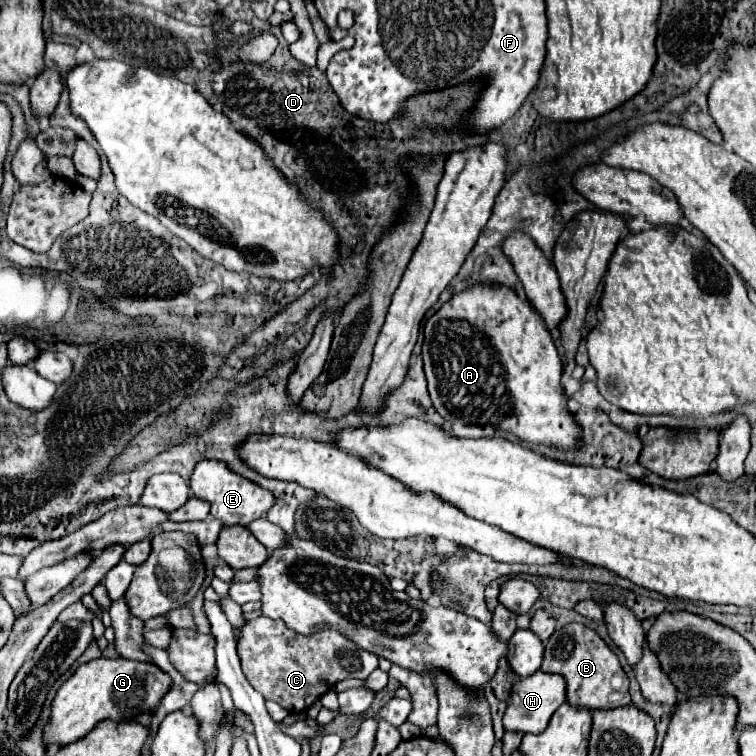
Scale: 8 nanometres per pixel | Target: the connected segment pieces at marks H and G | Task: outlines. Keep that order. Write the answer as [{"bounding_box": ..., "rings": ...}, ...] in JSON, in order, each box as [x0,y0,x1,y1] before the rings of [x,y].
[{"bounding_box":[504,672,564,734],"rings":[[[536,672],[528,678],[522,678],[514,688],[504,712],[504,730],[522,732],[522,734],[540,734],[546,730],[552,714],[564,704],[564,678],[544,672]]]},{"bounding_box":[44,658,172,746],"rings":[[[98,658],[82,664],[56,692],[50,704],[50,720],[44,726],[44,744],[66,746],[82,740],[102,720],[126,722],[136,720],[142,714],[150,714],[162,696],[172,688],[172,680],[160,668],[148,668],[148,664],[136,664],[134,660],[108,660]]]}]

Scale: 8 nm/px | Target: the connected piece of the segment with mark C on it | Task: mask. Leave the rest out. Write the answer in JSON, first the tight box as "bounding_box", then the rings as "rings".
{"bounding_box":[238,616,378,712],"rings":[[[260,616],[246,622],[242,628],[238,654],[246,680],[258,690],[264,700],[274,700],[290,712],[304,712],[324,692],[328,692],[340,676],[370,676],[378,668],[378,656],[356,648],[352,640],[340,636],[336,630],[316,632],[312,636],[300,636],[286,628],[282,620]]]}

